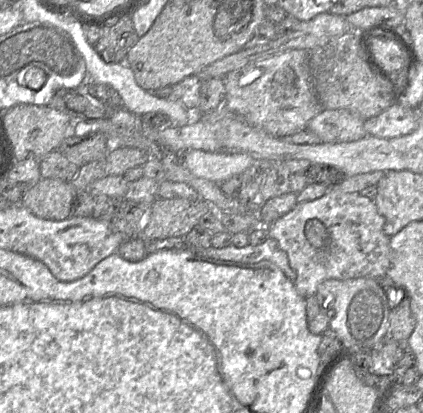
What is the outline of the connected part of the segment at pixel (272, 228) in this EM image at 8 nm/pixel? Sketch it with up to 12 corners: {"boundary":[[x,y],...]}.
{"boundary":[[331,189],[267,227],[315,296],[330,279],[383,281],[375,203]]}

